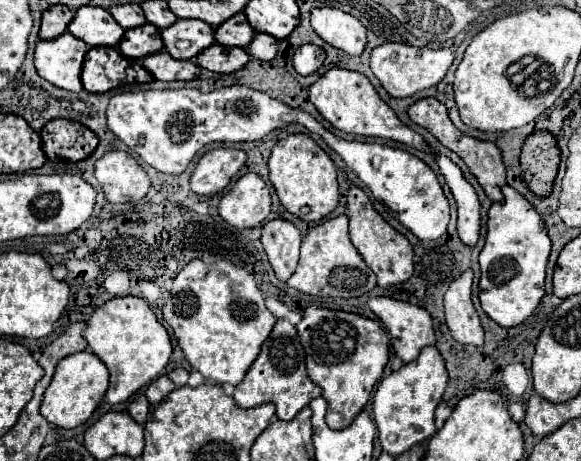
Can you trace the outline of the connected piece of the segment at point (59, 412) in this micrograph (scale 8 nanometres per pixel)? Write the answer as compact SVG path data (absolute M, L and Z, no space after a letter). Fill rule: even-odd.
M84 350L80 354L66 356L58 362L56 372L52 376L52 382L44 392L44 398L42 398L42 404L40 404L40 414L54 426L76 428L92 416L96 406L104 398L106 388L108 388L106 366L92 352Z

